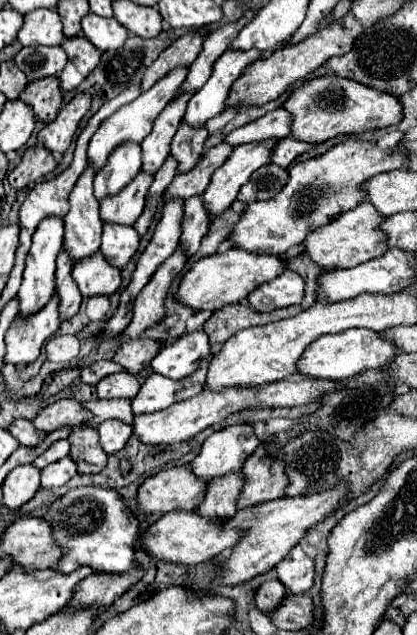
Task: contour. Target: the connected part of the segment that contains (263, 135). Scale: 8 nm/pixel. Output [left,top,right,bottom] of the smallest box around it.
[224,107,290,147]

